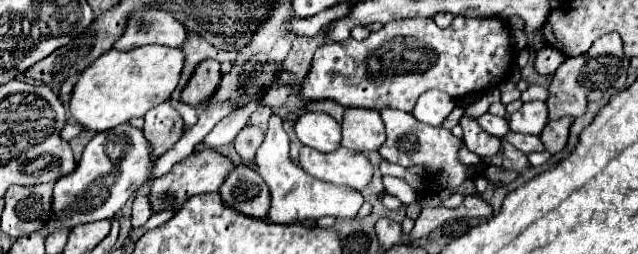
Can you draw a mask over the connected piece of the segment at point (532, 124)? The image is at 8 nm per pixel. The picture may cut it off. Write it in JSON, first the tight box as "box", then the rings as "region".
{"box":[509,101,547,135],"region":[[[543,101],[523,103],[523,107],[509,117],[509,123],[515,133],[539,135],[547,123],[547,105]]]}

